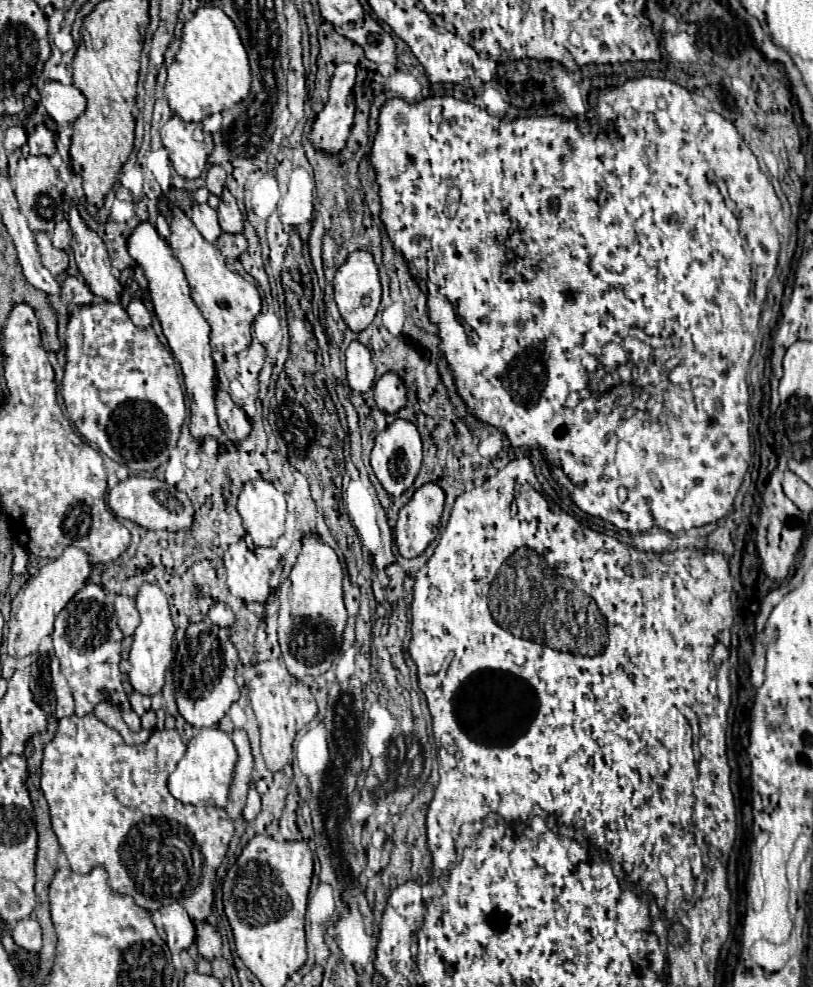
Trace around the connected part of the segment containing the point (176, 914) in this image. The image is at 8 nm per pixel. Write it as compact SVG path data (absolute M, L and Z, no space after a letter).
M169 904L151 914L153 924L159 932L159 936L167 942L171 952L183 952L189 950L189 946L195 940L195 926L183 906Z

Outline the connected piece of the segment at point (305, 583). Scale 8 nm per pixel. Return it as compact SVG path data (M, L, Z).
M315 534L303 536L301 554L289 576L289 590L279 598L279 644L281 658L293 678L321 676L341 652L341 634L347 622L341 590L343 570L333 548L323 544Z

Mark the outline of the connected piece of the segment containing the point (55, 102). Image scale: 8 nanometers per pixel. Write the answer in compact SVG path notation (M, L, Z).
M45 82L41 90L41 104L57 124L73 124L85 112L87 98L75 86Z

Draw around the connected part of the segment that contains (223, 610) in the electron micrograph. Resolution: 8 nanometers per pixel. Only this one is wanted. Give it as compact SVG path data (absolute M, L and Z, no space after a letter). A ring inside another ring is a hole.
M215 604L211 610L209 610L209 618L213 624L217 626L231 626L235 622L235 616L233 616L233 610L227 606L227 604Z

